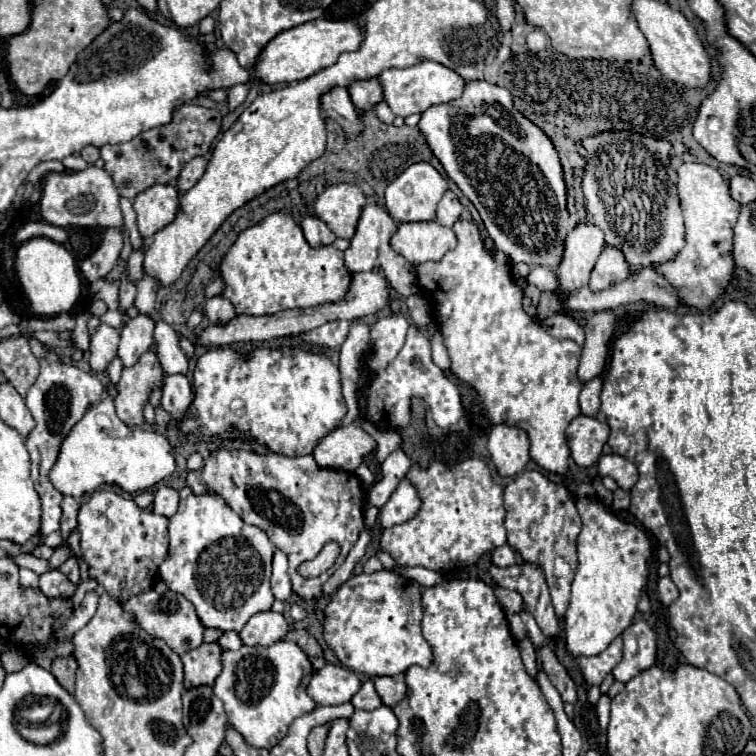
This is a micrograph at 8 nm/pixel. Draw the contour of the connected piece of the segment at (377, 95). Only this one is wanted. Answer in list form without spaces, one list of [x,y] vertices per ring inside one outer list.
[[[378,79],[354,81],[348,91],[350,91],[352,103],[360,111],[370,111],[374,105],[378,105],[382,101],[382,85],[378,83]]]

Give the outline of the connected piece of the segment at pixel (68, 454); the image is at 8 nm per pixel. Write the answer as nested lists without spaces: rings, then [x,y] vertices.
[[[108,383],[108,397],[92,405],[62,441],[58,459],[48,475],[62,495],[84,497],[100,485],[118,485],[126,493],[146,491],[174,471],[174,455],[168,439],[156,431],[130,429],[114,411],[116,387]]]

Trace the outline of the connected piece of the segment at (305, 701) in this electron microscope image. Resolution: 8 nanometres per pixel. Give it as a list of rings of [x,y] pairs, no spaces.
[[[280,639],[270,647],[242,645],[238,651],[222,653],[222,673],[214,683],[214,695],[224,703],[228,725],[234,727],[246,743],[272,749],[286,737],[294,719],[314,711],[316,703],[306,693],[310,679],[312,663],[294,641]]]

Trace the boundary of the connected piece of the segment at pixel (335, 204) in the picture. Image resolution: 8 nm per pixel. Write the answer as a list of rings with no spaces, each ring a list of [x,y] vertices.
[[[338,183],[318,195],[314,213],[334,231],[336,237],[352,239],[364,205],[366,197],[358,185]]]

